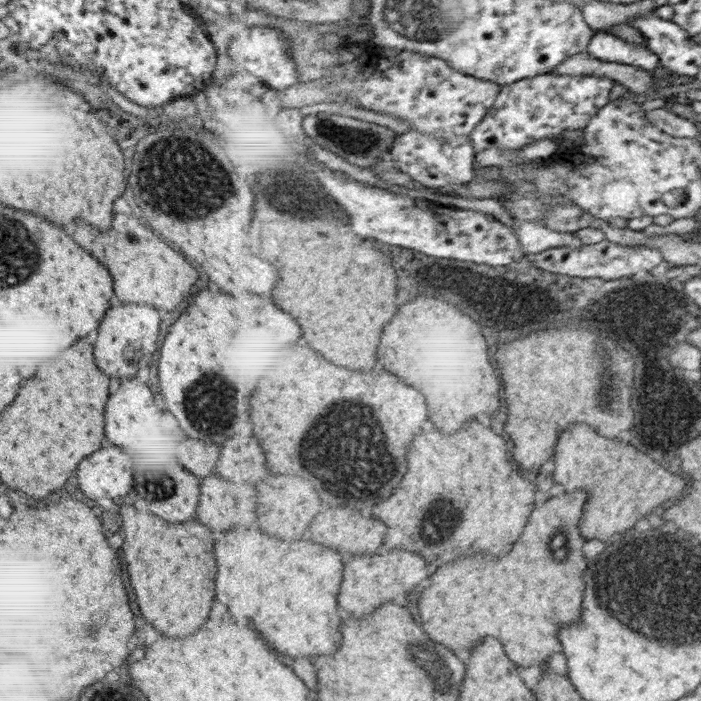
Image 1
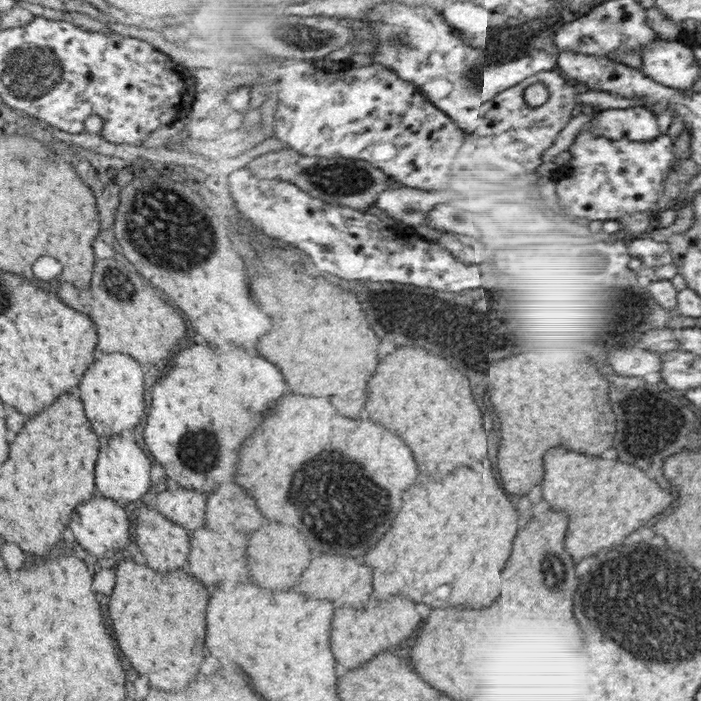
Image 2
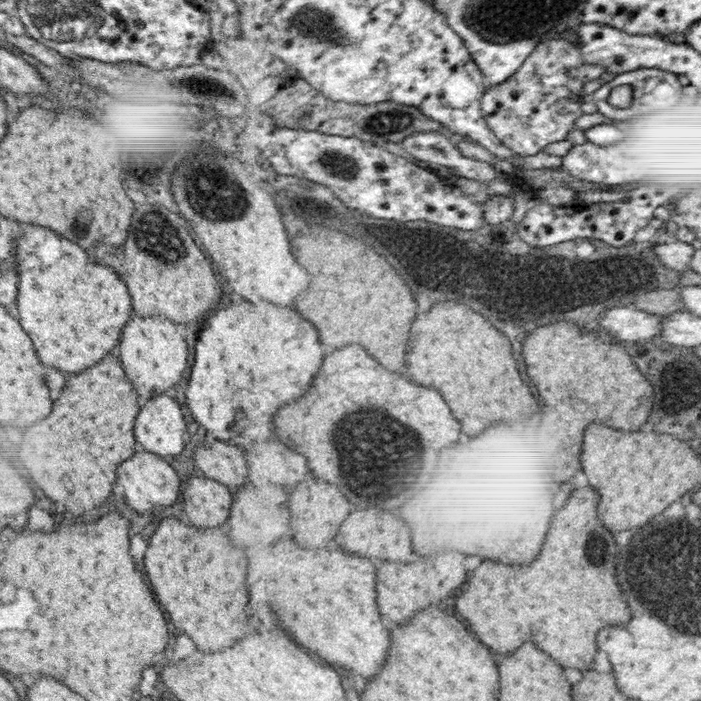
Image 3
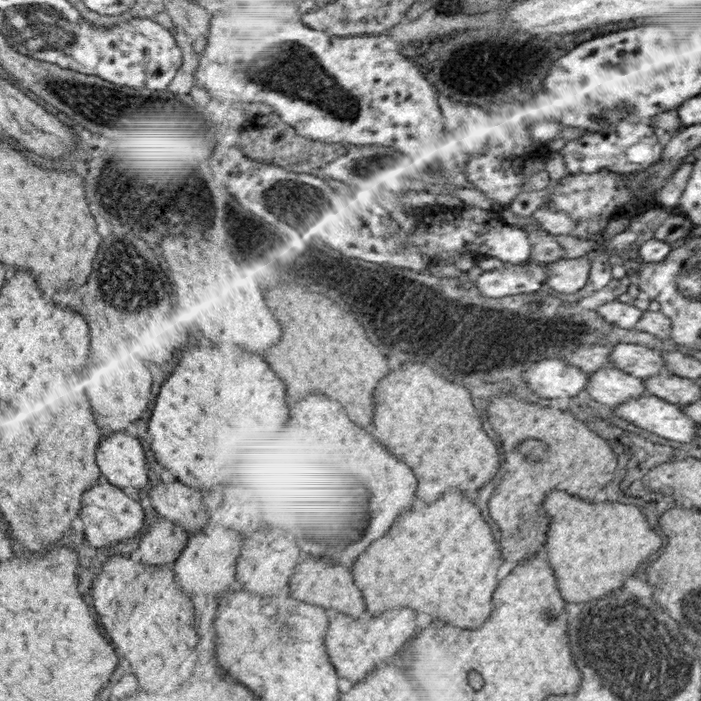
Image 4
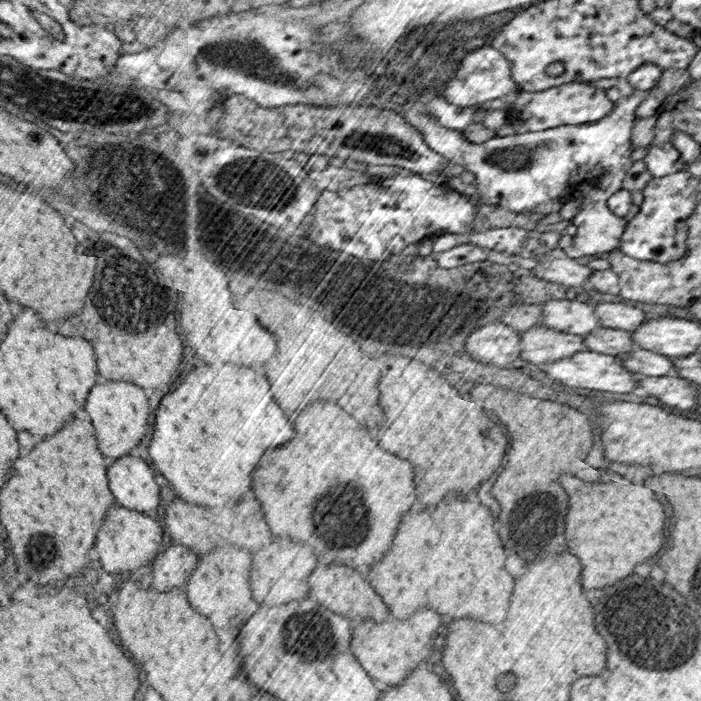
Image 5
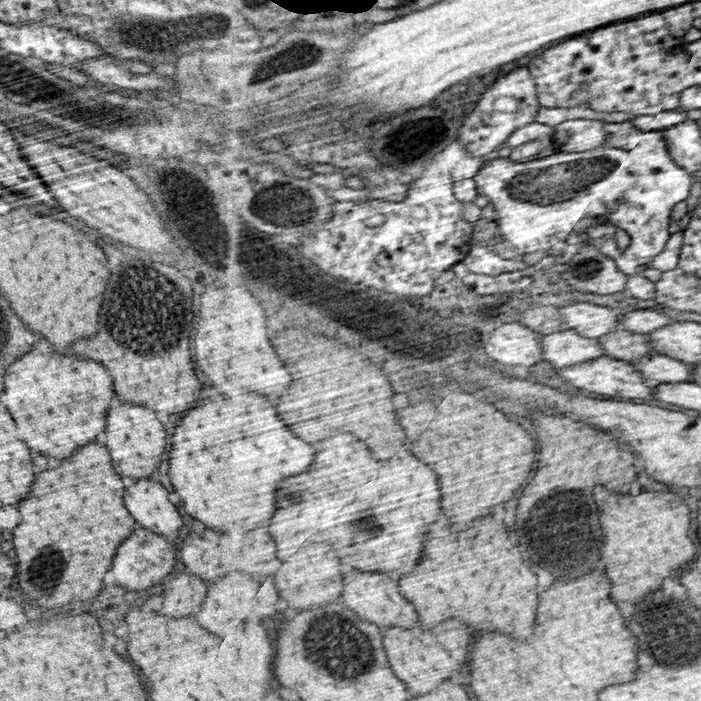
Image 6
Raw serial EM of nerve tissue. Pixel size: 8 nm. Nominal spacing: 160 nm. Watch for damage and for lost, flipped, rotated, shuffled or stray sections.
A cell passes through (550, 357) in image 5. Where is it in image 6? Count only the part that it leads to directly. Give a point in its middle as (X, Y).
(563, 348)

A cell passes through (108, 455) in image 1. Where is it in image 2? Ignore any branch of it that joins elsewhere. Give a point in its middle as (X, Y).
(101, 526)

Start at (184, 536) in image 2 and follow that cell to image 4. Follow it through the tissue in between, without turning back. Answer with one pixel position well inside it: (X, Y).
(163, 544)

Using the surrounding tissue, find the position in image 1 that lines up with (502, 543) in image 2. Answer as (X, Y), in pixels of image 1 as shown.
(516, 537)

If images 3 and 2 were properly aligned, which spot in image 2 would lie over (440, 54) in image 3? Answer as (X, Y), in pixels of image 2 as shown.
(407, 115)

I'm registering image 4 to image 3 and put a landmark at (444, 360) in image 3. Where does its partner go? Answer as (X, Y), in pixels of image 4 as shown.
(406, 402)

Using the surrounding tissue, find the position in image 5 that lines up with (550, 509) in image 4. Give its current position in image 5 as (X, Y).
(556, 481)

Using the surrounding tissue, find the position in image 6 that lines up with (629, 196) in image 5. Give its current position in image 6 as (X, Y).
(686, 203)

